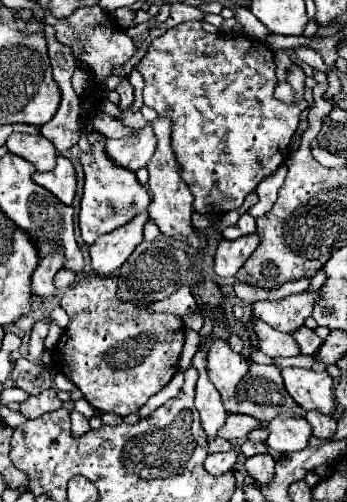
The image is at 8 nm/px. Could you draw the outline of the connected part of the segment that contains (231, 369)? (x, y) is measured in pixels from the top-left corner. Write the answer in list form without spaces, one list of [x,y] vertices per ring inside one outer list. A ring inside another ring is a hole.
[[[212,336],[206,338],[202,348],[208,348],[208,372],[210,380],[220,392],[224,410],[228,414],[240,414],[238,410],[238,396],[236,396],[236,386],[242,382],[242,378],[248,372],[250,362],[242,356],[236,354],[228,348],[228,342],[216,340]]]

